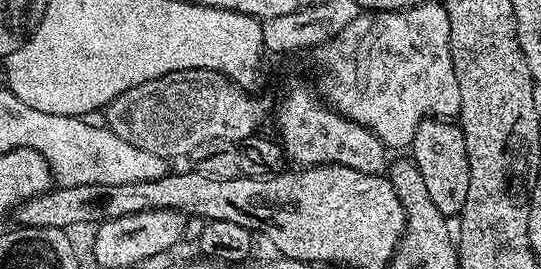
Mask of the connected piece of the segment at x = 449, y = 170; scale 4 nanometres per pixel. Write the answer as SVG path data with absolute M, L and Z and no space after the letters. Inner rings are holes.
M424 118L422 124L418 124L418 132L414 132L410 158L415 162L418 172L422 172L426 192L430 192L430 200L434 200L438 212L446 216L459 216L462 204L466 204L466 191L470 188L466 140L459 124L442 118Z

